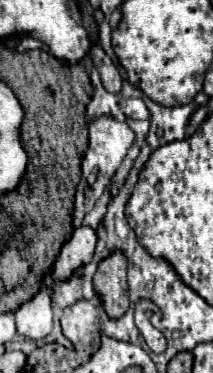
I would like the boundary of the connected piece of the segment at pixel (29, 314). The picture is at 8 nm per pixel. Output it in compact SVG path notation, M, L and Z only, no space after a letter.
M40 290L30 302L24 302L16 310L16 328L18 334L30 340L42 340L52 330L52 308L50 308L52 290Z

